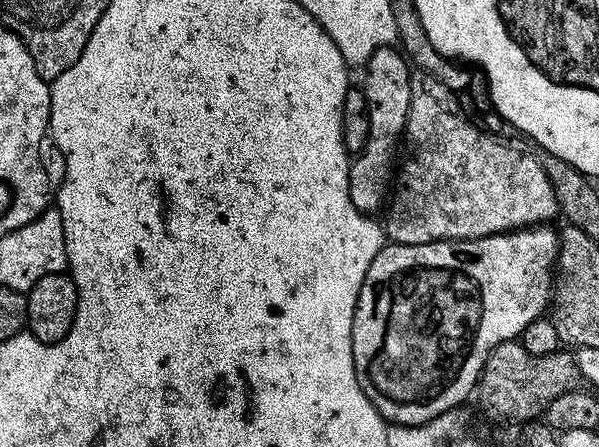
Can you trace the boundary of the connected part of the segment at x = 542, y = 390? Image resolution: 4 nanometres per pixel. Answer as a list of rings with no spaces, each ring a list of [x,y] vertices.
[[[522,341],[501,343],[487,357],[479,374],[477,398],[479,394],[479,406],[484,416],[495,422],[533,422],[546,411],[550,402],[557,400],[557,396],[580,389],[581,375],[576,359],[563,353],[534,355],[523,347]]]

